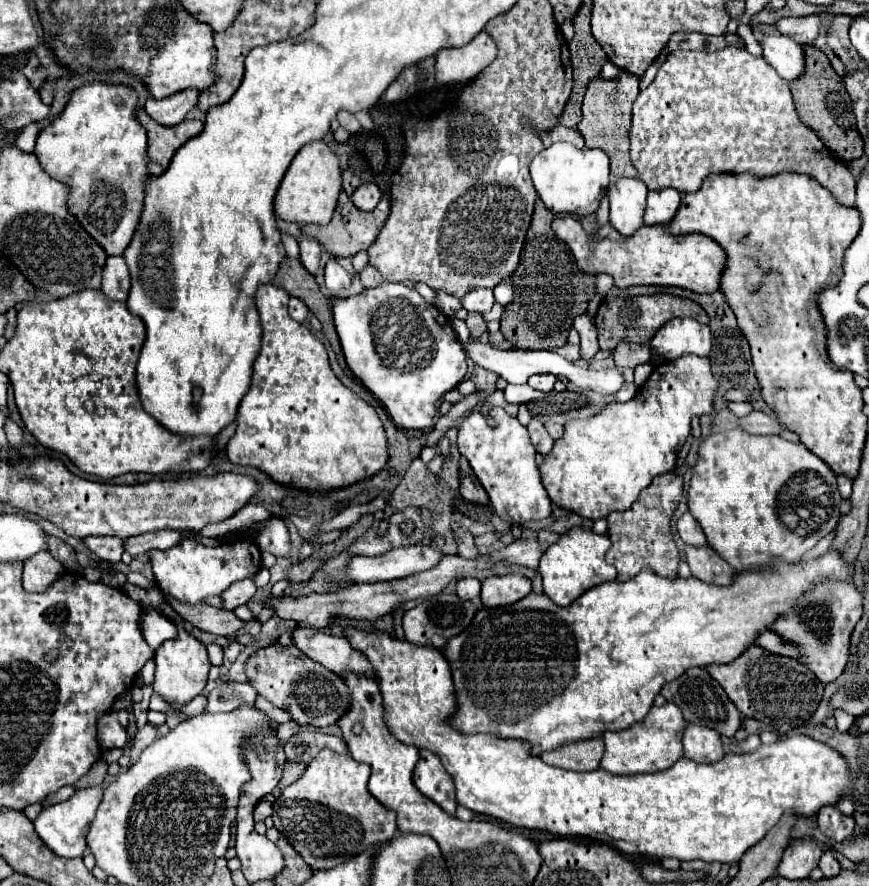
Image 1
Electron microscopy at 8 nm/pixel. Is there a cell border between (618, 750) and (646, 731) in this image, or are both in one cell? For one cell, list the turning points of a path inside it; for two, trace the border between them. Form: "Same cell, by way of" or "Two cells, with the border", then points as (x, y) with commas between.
Same cell, by way of (631, 747)

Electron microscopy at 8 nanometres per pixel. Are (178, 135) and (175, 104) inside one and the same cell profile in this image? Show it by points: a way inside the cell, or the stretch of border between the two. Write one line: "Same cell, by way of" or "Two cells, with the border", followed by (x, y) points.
Two cells, with the border (143, 107), (145, 112), (156, 123), (166, 127), (178, 125), (178, 123), (185, 121), (185, 119)

